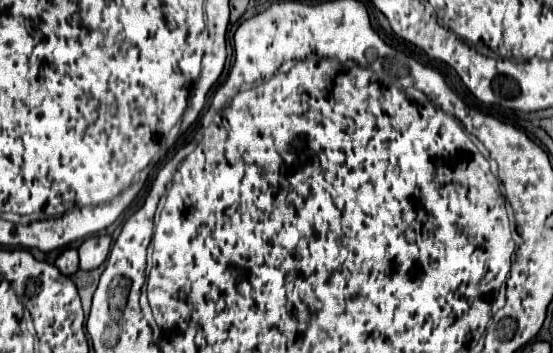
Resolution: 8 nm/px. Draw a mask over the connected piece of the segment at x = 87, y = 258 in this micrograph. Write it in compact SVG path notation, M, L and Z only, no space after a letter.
M108 234L86 238L80 244L80 248L78 248L80 270L94 270L94 268L98 268L106 260L106 256L108 256L110 242L112 242L112 238Z

